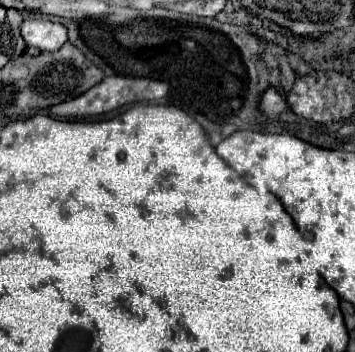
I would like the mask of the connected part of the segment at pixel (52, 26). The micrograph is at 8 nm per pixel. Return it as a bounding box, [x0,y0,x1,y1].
[20,18,66,52]

